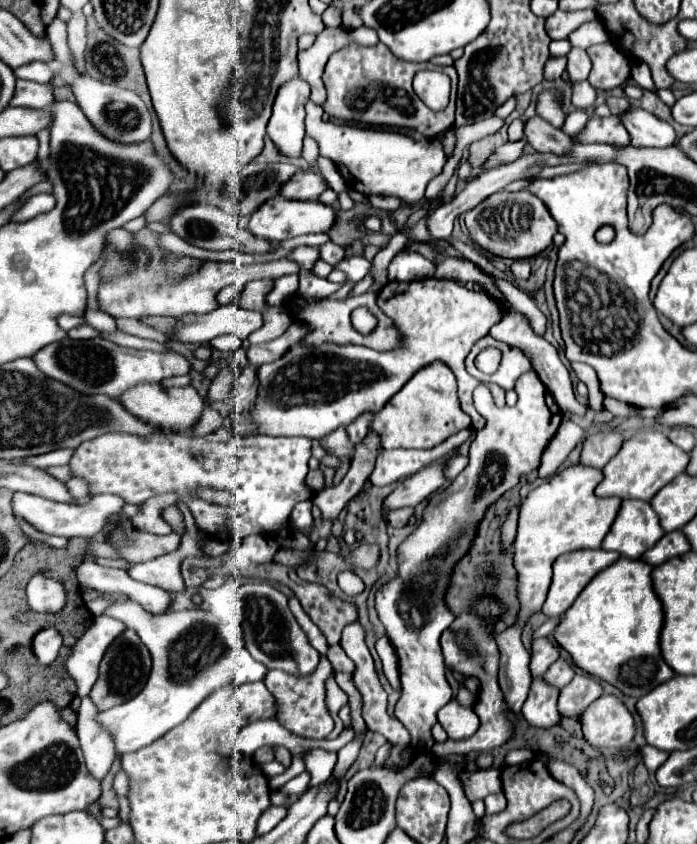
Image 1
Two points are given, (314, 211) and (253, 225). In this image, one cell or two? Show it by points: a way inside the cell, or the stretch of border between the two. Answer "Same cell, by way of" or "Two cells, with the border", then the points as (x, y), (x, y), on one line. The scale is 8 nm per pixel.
Same cell, by way of (297, 220), (283, 220), (263, 230)

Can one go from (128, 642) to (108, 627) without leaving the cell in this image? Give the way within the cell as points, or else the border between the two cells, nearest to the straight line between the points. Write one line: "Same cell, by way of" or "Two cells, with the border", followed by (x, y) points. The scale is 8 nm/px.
Two cells, with the border (89, 696), (89, 693), (92, 691), (93, 685), (98, 681), (100, 664), (103, 660), (104, 654), (106, 654), (107, 649), (127, 629)

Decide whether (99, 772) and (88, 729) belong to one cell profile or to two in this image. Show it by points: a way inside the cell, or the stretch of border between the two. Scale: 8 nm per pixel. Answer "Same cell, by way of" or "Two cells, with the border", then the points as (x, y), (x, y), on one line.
Same cell, by way of (89, 747)

